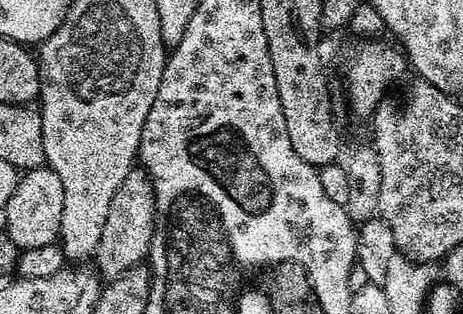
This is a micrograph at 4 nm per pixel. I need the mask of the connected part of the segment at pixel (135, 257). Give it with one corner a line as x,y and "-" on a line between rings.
135,167
123,179
123,183
119,183
119,191
111,195
111,207
107,207
107,219
103,219
103,235
99,235
95,265
106,278
112,279
123,275
123,271
148,258
154,219
153,185
145,170

